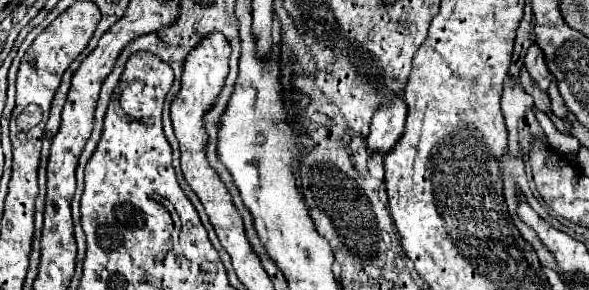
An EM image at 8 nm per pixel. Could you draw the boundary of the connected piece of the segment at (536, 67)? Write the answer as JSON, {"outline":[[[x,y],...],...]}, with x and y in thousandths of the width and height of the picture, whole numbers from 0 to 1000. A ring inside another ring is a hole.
{"outline":[[[903,148],[896,162],[896,183],[890,197],[890,231],[896,238],[900,266],[917,293],[917,307],[927,314],[930,293],[934,293],[934,245],[930,245],[930,231],[924,217],[924,183],[910,148]]]}

